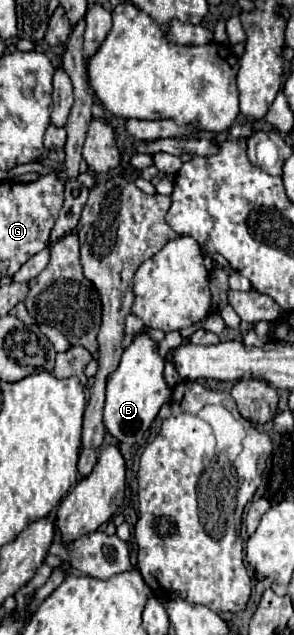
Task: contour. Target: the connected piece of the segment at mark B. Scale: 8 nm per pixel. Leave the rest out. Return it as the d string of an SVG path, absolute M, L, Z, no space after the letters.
M138 332L132 344L124 350L120 366L110 374L106 386L106 406L104 406L104 424L106 430L118 440L136 444L142 440L144 432L150 428L160 406L170 400L172 388L164 380L166 360L158 354L158 342L152 340L146 332Z

